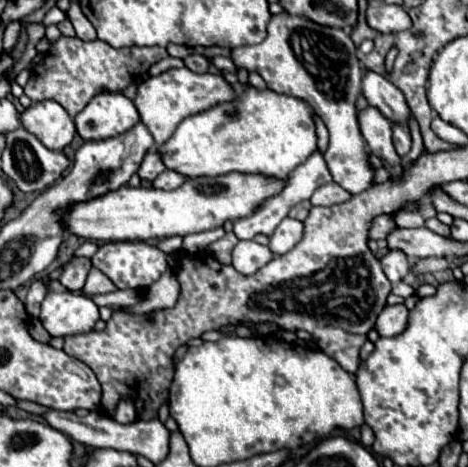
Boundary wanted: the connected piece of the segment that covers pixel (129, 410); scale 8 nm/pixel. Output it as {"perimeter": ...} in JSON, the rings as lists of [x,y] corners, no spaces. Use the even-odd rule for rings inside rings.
{"perimeter":[[[121,399],[119,401],[119,407],[117,407],[117,413],[113,417],[117,423],[131,423],[137,419],[137,413],[135,413],[135,407],[131,403],[131,399]]]}

